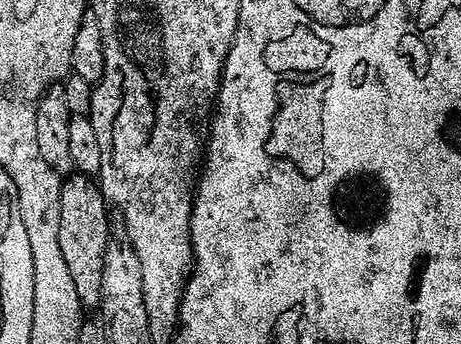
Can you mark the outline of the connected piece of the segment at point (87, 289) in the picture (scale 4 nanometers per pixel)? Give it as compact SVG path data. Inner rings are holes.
M70 174L63 179L60 194L60 251L64 253L64 263L72 277L72 286L76 286L76 298L86 310L97 309L102 302L104 254L112 239L109 215L106 197L95 177Z

